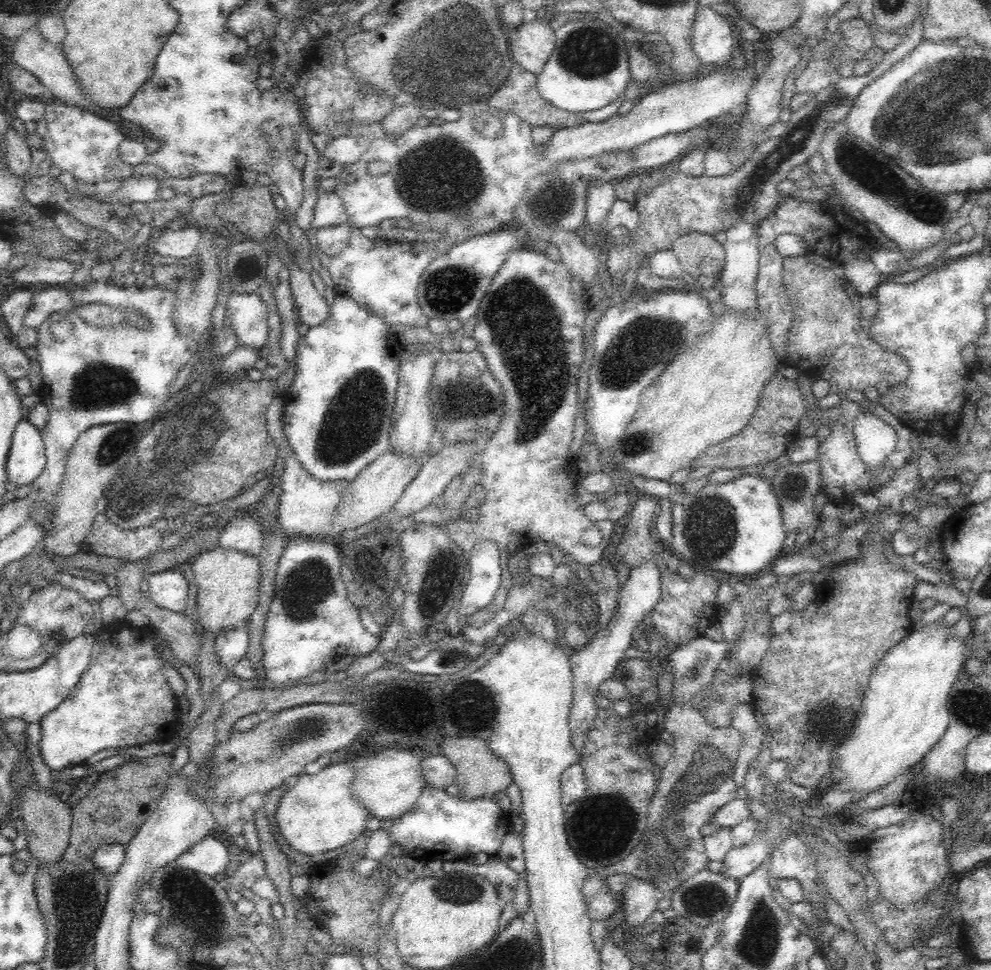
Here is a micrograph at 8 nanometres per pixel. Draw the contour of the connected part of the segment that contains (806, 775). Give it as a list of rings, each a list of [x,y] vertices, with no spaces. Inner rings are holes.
[[[869,530],[860,542],[858,558],[838,562],[838,568],[816,587],[812,602],[805,609],[793,612],[789,629],[772,635],[761,664],[750,672],[754,683],[751,705],[766,718],[772,760],[786,762],[790,767],[789,780],[800,787],[818,785],[831,775],[832,754],[850,735],[872,670],[914,627],[908,612],[918,579],[888,562],[883,549],[885,542],[883,531]]]

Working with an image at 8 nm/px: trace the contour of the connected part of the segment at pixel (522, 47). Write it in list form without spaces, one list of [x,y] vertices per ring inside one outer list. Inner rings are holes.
[[[539,14],[530,22],[508,26],[505,33],[510,43],[511,58],[524,70],[540,76],[555,47],[555,31],[550,27],[548,16]]]

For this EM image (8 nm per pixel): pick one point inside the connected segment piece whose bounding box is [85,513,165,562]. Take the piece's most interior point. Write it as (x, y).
(107, 538)

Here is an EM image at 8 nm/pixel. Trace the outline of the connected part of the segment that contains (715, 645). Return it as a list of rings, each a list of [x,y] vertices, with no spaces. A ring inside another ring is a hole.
[[[702,635],[674,646],[666,652],[663,657],[673,666],[671,670],[674,676],[671,698],[673,700],[691,700],[700,690],[704,690],[712,682],[718,664],[725,658],[731,645],[732,642],[726,642],[724,639],[716,642]]]

